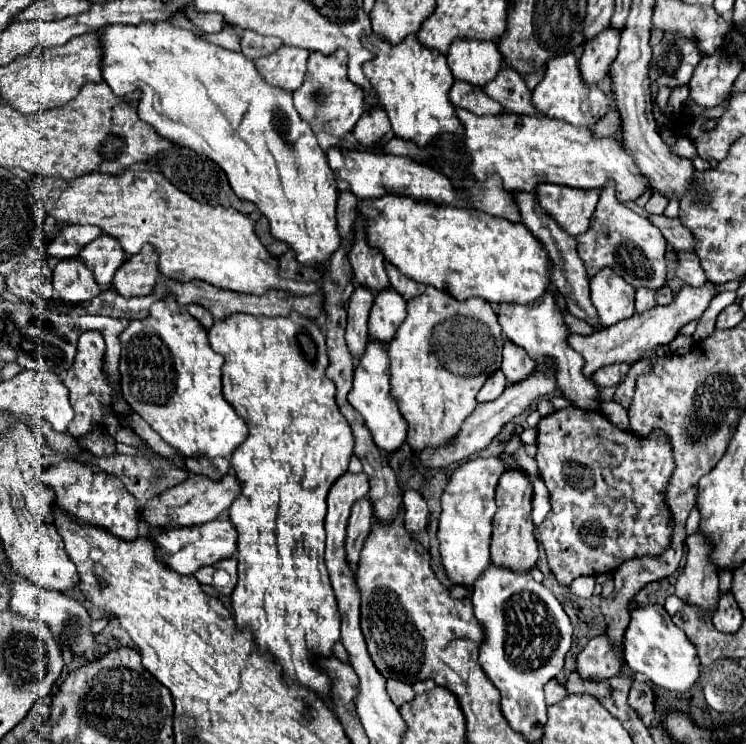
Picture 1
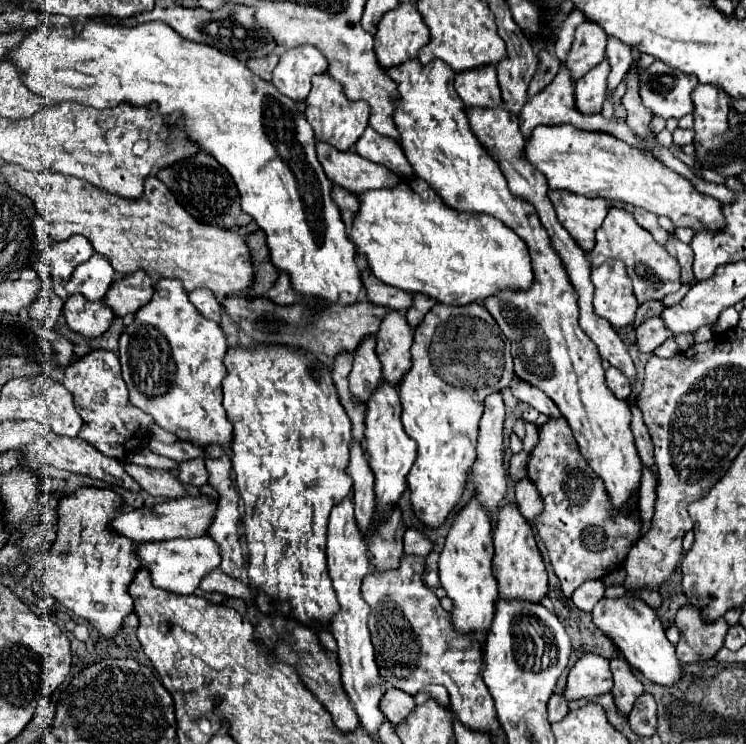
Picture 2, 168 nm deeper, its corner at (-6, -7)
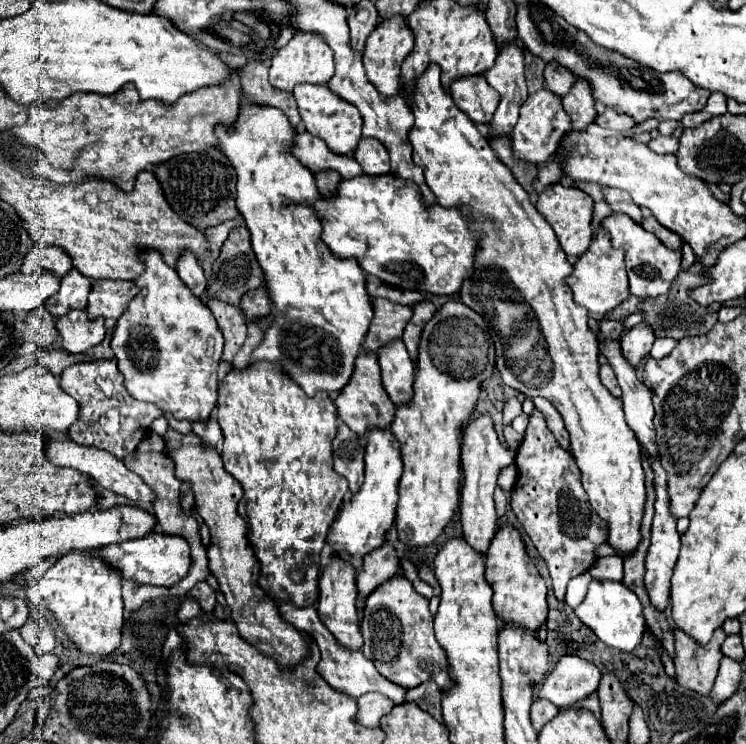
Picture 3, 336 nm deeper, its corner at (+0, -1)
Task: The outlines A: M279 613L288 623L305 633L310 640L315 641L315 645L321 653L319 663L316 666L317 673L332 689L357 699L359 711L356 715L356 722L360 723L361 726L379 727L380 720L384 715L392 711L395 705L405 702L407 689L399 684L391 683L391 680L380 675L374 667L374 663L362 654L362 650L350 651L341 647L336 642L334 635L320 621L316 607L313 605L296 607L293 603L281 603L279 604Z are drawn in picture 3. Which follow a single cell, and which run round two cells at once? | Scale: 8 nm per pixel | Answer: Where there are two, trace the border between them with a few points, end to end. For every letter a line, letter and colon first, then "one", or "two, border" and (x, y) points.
A: two, border (357, 700), (364, 693), (376, 691), (389, 697), (396, 704)

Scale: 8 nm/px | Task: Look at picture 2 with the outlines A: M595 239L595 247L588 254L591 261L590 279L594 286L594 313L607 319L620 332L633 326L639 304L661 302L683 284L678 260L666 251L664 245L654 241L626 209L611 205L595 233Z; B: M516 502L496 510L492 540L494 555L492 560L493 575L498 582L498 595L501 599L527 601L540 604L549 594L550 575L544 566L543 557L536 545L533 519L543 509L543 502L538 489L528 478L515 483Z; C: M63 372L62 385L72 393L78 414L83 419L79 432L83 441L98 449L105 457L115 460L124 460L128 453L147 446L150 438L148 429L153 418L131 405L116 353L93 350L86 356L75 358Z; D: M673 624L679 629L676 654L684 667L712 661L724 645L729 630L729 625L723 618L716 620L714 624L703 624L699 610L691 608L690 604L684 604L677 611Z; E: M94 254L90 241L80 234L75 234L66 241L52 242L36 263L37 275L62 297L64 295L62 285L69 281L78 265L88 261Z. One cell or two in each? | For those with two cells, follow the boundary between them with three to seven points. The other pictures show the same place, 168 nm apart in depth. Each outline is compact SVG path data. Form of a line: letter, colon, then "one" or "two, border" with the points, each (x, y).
A: two, border (591, 266), (607, 259), (619, 259), (625, 265), (638, 304)
B: two, border (516, 501), (518, 510), (531, 523)
C: one
D: one
E: one

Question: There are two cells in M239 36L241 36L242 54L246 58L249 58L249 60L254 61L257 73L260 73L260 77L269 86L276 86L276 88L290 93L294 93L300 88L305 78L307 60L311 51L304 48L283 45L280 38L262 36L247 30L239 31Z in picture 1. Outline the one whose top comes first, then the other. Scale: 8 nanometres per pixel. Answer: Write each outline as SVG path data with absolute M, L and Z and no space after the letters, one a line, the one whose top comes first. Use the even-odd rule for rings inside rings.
M247 30L239 31L239 36L241 36L242 54L252 61L271 54L283 45L280 38L262 36Z
M282 45L271 54L256 58L254 66L269 86L294 93L305 78L310 54L304 48Z

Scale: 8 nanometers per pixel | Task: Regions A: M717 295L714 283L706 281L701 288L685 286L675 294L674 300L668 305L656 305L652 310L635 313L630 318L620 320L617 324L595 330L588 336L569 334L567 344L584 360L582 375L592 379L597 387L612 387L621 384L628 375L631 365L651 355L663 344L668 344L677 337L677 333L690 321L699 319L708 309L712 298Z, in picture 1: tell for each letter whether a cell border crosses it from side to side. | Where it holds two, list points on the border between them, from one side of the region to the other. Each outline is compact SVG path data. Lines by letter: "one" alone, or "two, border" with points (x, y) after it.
A: two, border (631, 364), (621, 361), (603, 365), (591, 376), (592, 378)

